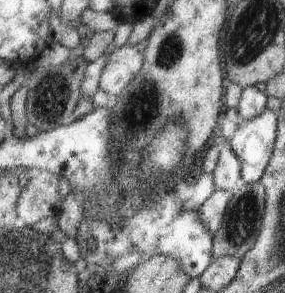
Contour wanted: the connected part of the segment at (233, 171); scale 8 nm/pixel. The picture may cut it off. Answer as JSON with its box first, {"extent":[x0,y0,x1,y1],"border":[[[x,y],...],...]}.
{"extent":[213,141,241,192],"border":[[[225,141],[220,146],[219,160],[217,161],[215,170],[213,171],[214,188],[224,190],[225,192],[233,192],[237,187],[237,182],[241,180],[241,162],[233,152],[229,141]]]}

